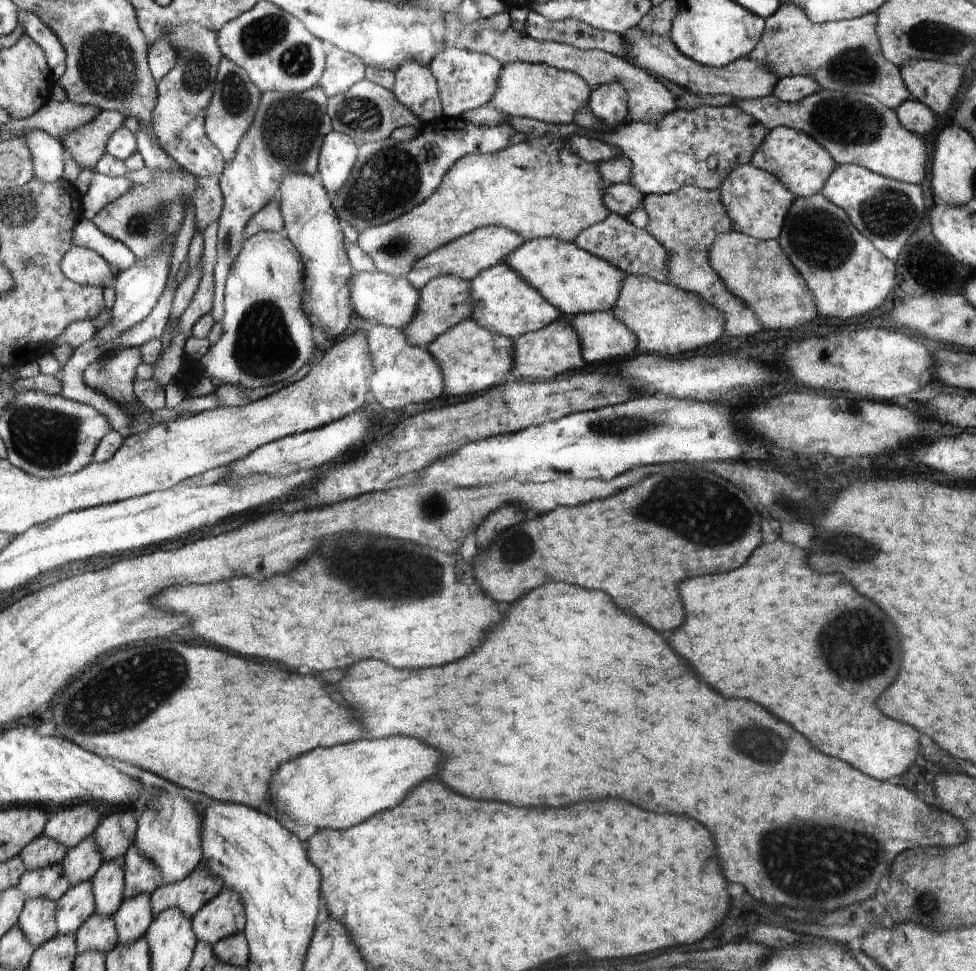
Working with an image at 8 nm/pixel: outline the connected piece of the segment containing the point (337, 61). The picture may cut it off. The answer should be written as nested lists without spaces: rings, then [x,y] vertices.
[[[335,46],[326,56],[326,71],[322,74],[318,86],[330,99],[337,94],[346,93],[364,78],[365,62],[355,54]]]

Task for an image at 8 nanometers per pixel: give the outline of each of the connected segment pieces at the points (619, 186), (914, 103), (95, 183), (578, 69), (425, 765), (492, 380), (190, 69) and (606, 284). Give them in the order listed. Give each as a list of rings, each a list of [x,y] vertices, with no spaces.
[[[614,183],[603,190],[602,202],[610,214],[627,217],[635,208],[641,207],[644,194],[634,185],[628,183]]]
[[[914,98],[906,99],[894,111],[905,129],[922,138],[925,138],[931,130],[934,130],[938,119],[932,110]]]
[[[96,170],[84,195],[84,214],[87,219],[92,221],[108,203],[130,190],[133,184],[128,179],[109,177]]]
[[[453,8],[445,14],[447,19],[447,30],[444,44],[446,47],[458,47],[469,51],[476,51],[491,55],[498,62],[510,64],[516,61],[523,63],[542,63],[551,67],[556,67],[558,70],[575,72],[584,79],[592,89],[603,84],[611,82],[619,82],[625,86],[626,99],[628,105],[627,120],[622,125],[628,122],[645,122],[659,123],[665,118],[665,115],[672,113],[677,108],[676,101],[678,97],[674,97],[666,86],[643,71],[640,67],[634,66],[628,60],[596,49],[579,49],[566,43],[557,43],[556,41],[539,41],[531,36],[525,35],[521,31],[509,26],[506,30],[499,31],[494,27],[489,27],[488,19],[480,17],[476,21],[464,21],[462,23],[458,17],[458,8]]]
[[[388,736],[382,740],[358,740],[344,746],[312,750],[296,762],[288,762],[276,774],[276,802],[298,824],[314,828],[346,830],[372,814],[392,810],[422,780],[440,772],[442,756],[436,748],[412,736]]]
[[[472,318],[460,321],[458,325],[435,338],[427,350],[443,369],[444,394],[448,396],[468,396],[492,389],[492,384],[502,384],[502,380],[514,369],[514,340],[508,340],[504,335],[481,327]]]
[[[194,21],[168,25],[162,37],[166,37],[176,52],[174,68],[158,81],[158,102],[153,111],[153,127],[155,136],[162,149],[165,150],[182,168],[196,177],[219,177],[223,172],[225,160],[219,147],[209,138],[206,131],[207,110],[214,96],[215,76],[223,54],[217,41],[217,32]]]
[[[546,237],[524,241],[504,260],[506,266],[535,288],[563,315],[577,315],[610,311],[618,302],[626,274],[604,259],[596,258],[576,243]]]

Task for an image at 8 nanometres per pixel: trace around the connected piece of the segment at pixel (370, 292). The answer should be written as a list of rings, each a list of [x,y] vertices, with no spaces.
[[[373,269],[370,271],[354,272],[348,283],[353,309],[364,318],[374,318],[380,325],[404,328],[410,325],[415,314],[418,313],[422,296],[419,290],[406,277],[395,277],[385,272]]]

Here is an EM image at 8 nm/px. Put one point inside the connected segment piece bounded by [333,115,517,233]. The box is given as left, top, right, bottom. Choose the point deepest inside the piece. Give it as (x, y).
(390, 178)

